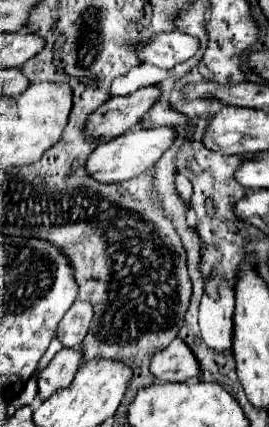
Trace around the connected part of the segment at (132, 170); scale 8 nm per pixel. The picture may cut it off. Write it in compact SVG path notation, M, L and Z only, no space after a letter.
M162 126L162 128L130 130L104 144L100 142L88 158L88 172L90 172L90 176L96 176L96 180L100 180L100 182L130 180L130 178L154 168L154 164L160 160L160 156L176 142L176 136L178 134L176 134L174 126Z

